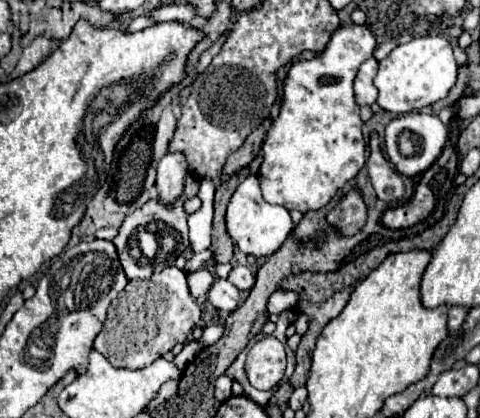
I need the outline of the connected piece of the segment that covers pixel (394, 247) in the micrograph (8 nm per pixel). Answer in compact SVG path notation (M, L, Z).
M444 213L444 217L442 217L438 223L434 223L432 227L428 227L424 233L420 233L420 235L416 235L416 237L406 237L406 239L400 239L400 241L390 241L390 243L386 243L386 245L382 245L382 247L376 247L376 249L368 251L366 255L358 257L354 263L350 263L350 265L346 265L346 267L342 267L342 269L334 271L334 273L308 273L308 271L306 271L306 273L298 273L298 275L290 275L290 277L282 279L278 291L298 291L298 295L300 295L298 311L304 313L304 315L310 319L310 329L308 329L306 335L302 337L302 343L300 343L300 347L298 347L298 351L296 351L296 371L294 371L294 373L296 373L298 379L294 379L294 385L292 385L292 387L304 385L304 383L308 381L310 361L312 361L312 351L314 351L316 339L318 339L320 331L324 329L324 325L330 323L330 321L346 307L346 303L350 301L350 295L352 295L356 283L360 281L360 279L354 277L354 275L364 275L364 277L368 277L368 273L374 271L374 269L376 269L388 255L392 255L392 253L404 253L404 251L414 251L414 249L434 251L434 247L440 243L440 239L446 235L446 231L452 227L452 223L454 223L454 217L452 217L452 215L454 215L454 213Z

